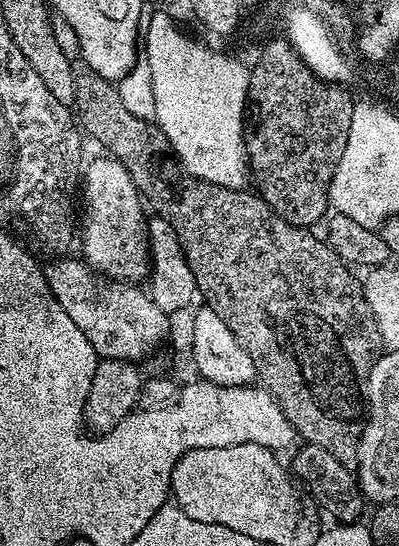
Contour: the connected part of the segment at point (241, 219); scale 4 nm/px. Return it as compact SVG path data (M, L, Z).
M55 16L53 23L56 43L60 43L60 51L64 51L64 55L70 60L70 66L74 72L76 95L74 96L72 109L76 114L77 124L84 130L85 136L89 140L91 137L92 140L99 141L106 148L103 150L126 168L128 175L132 179L132 183L138 188L139 194L144 198L145 204L149 208L151 205L154 208L153 212L157 216L163 217L171 225L178 236L180 253L186 258L187 267L195 277L195 282L201 282L201 288L205 290L205 295L210 297L210 301L213 301L214 306L217 306L218 313L221 313L222 317L230 323L234 332L242 337L239 343L244 347L244 351L248 351L248 355L252 359L257 380L274 396L276 403L280 407L280 411L284 411L288 423L292 423L295 434L299 438L303 437L301 440L305 444L320 447L324 451L328 451L328 455L336 455L336 459L340 459L340 463L344 463L348 467L353 466L358 460L358 437L362 433L363 426L364 386L375 361L380 356L383 344L382 335L376 327L376 319L368 307L366 296L362 293L359 278L356 279L350 274L353 273L351 266L340 260L330 250L329 245L326 244L321 236L313 237L310 234L313 232L309 228L301 225L293 225L284 219L280 219L280 215L276 215L271 211L268 203L264 203L264 199L258 196L257 192L247 191L246 189L220 187L219 185L202 181L199 177L194 177L191 173L186 172L182 167L181 161L174 156L170 147L170 141L164 135L162 128L154 121L136 119L136 115L132 115L132 111L128 111L128 107L124 107L124 103L120 103L120 95L117 88L100 75L96 75L96 71L92 71L92 67L88 67L88 63L82 57L80 39L76 35L76 31L72 31L72 27L68 27L68 23L62 17Z

